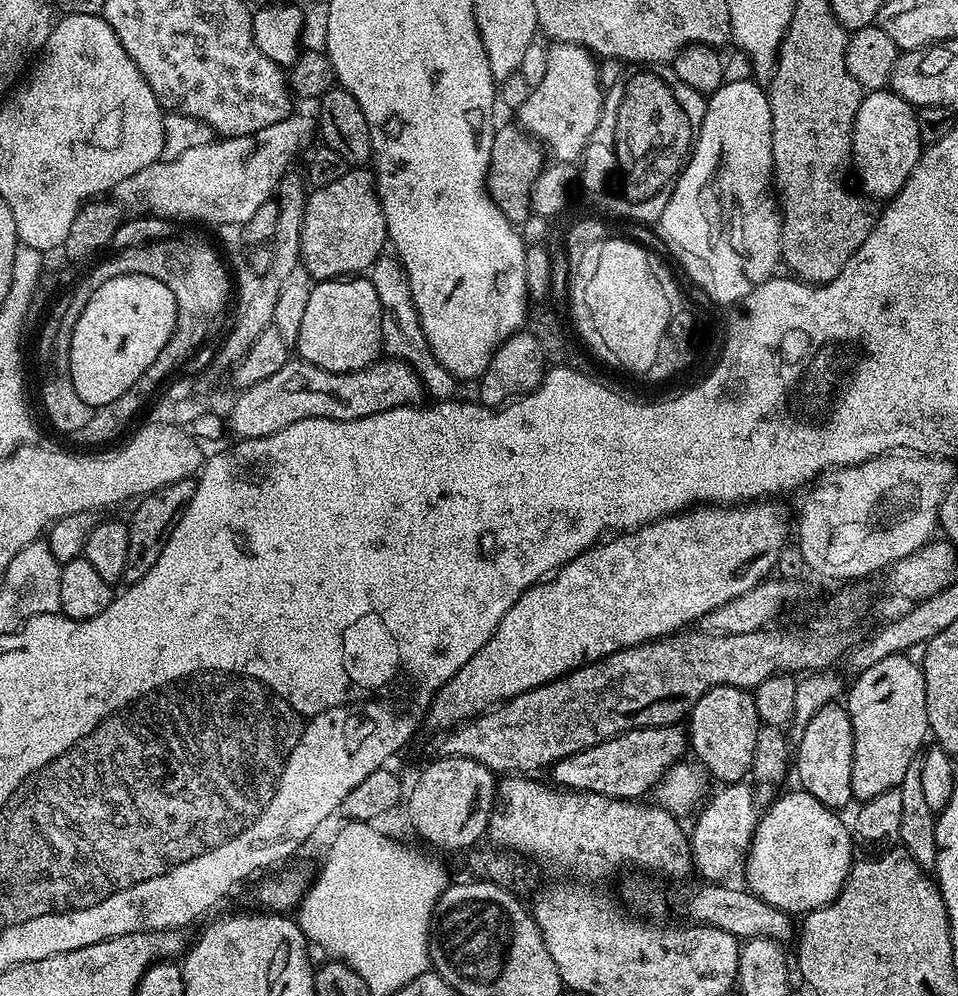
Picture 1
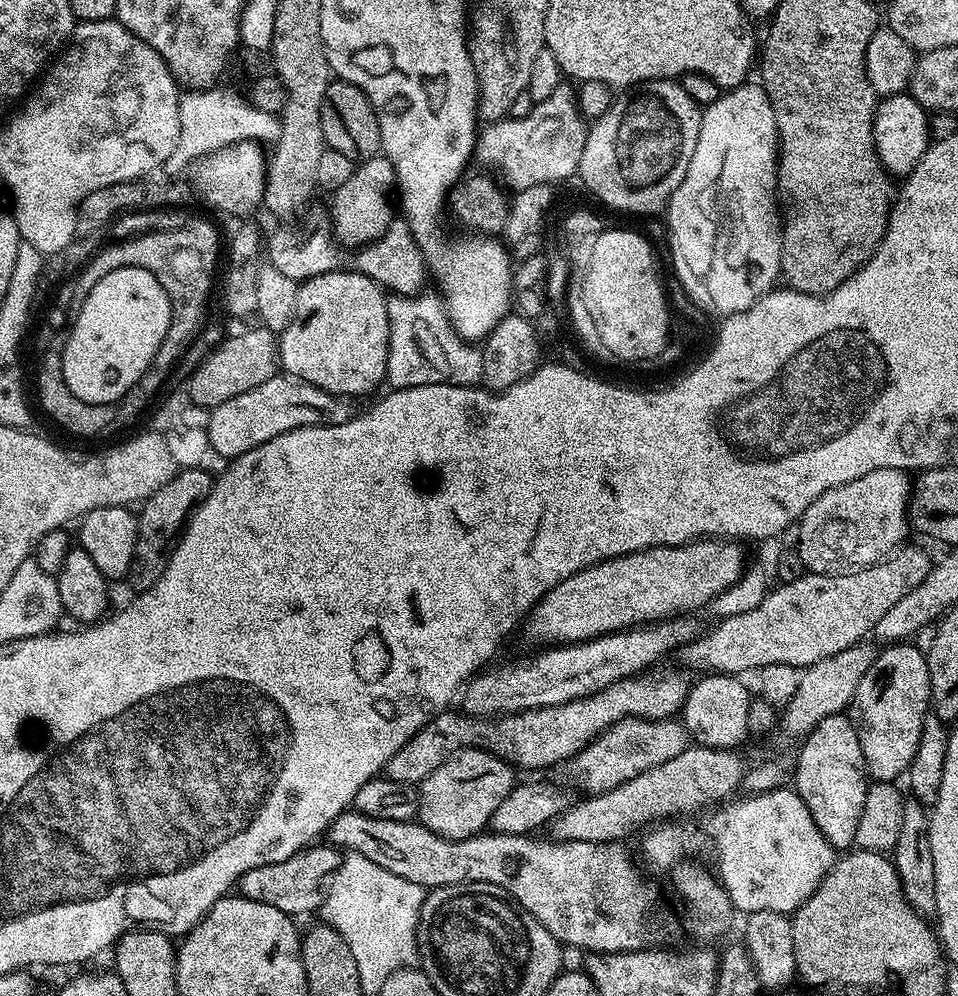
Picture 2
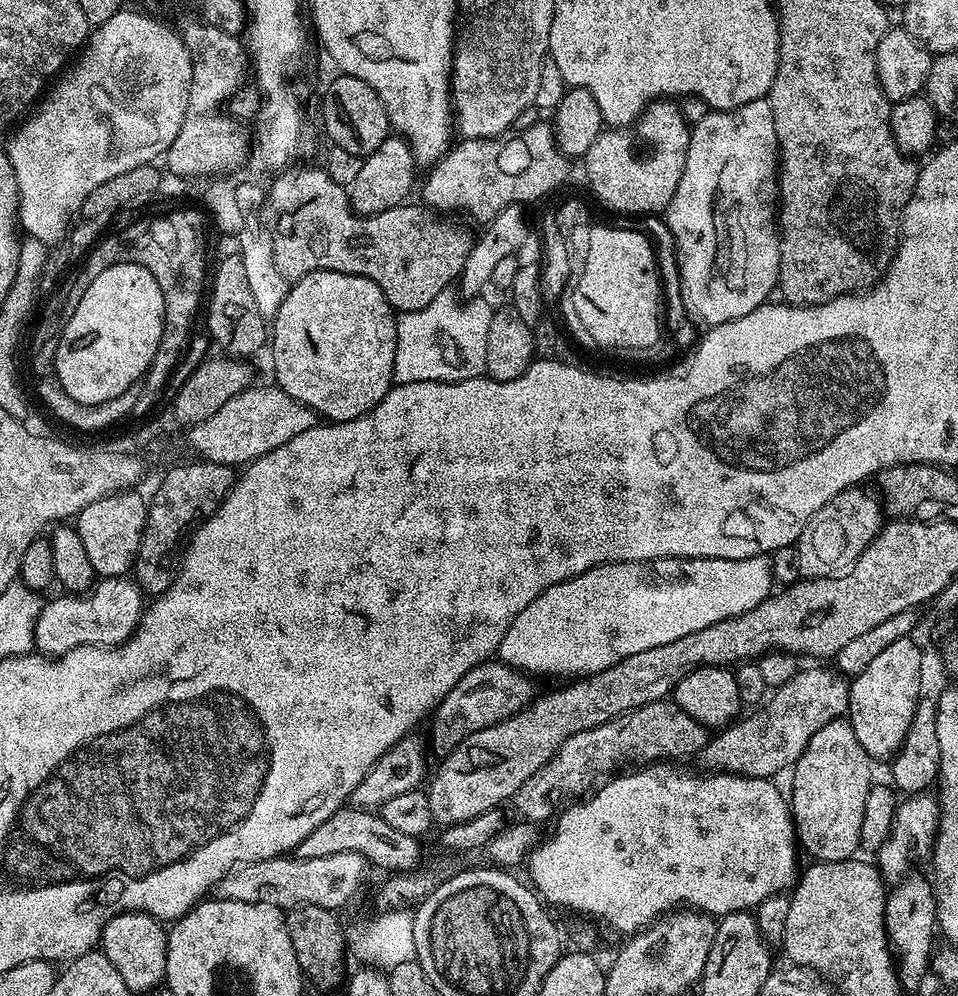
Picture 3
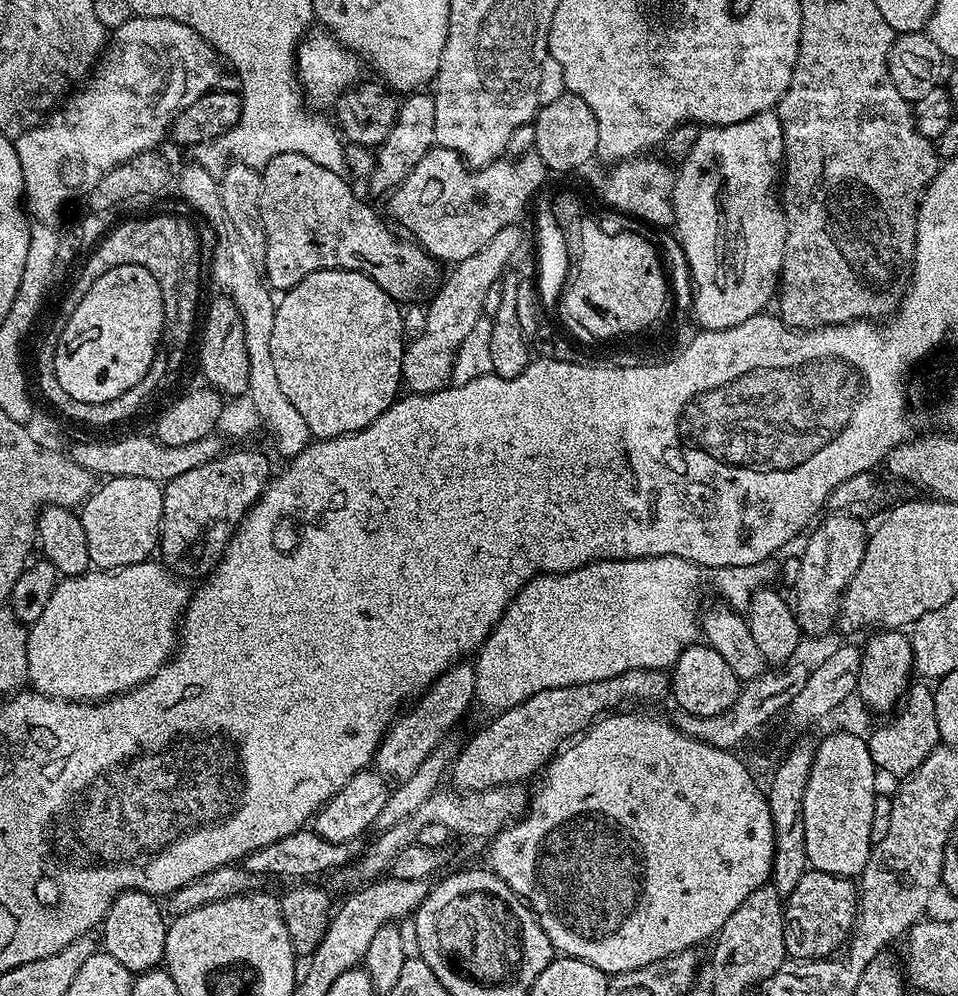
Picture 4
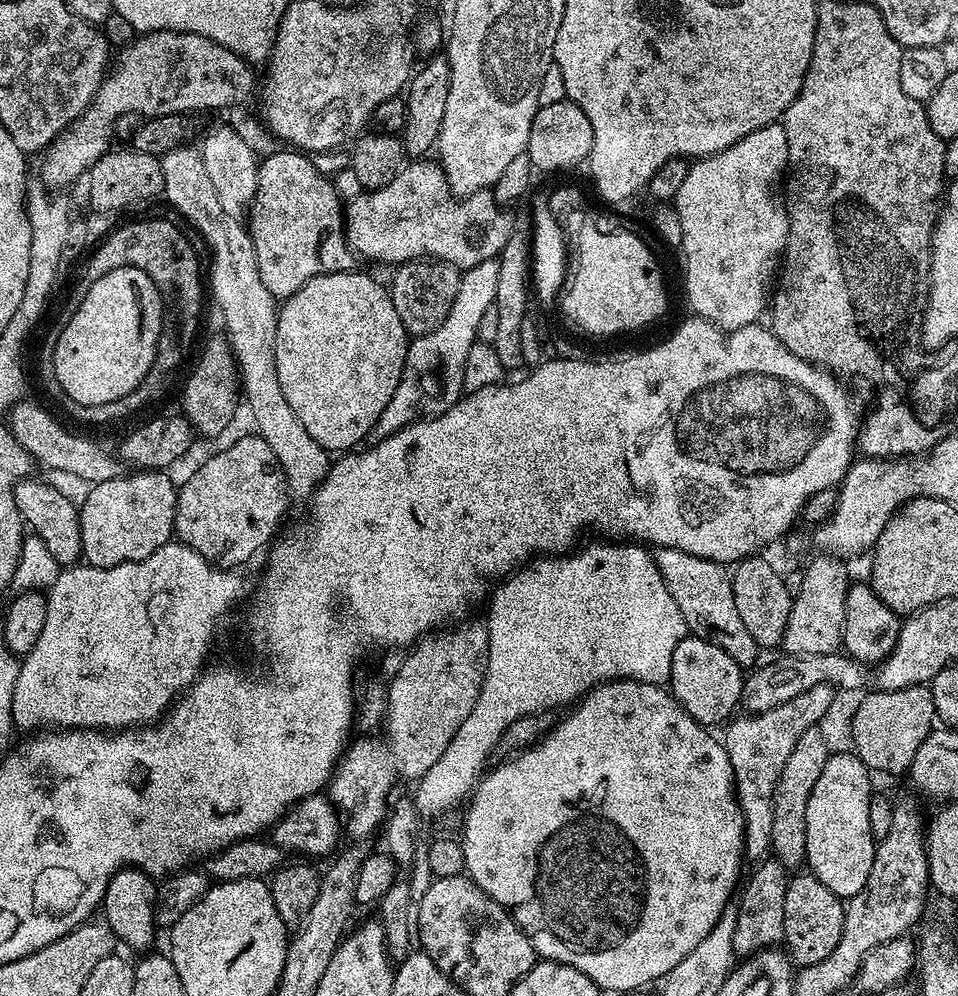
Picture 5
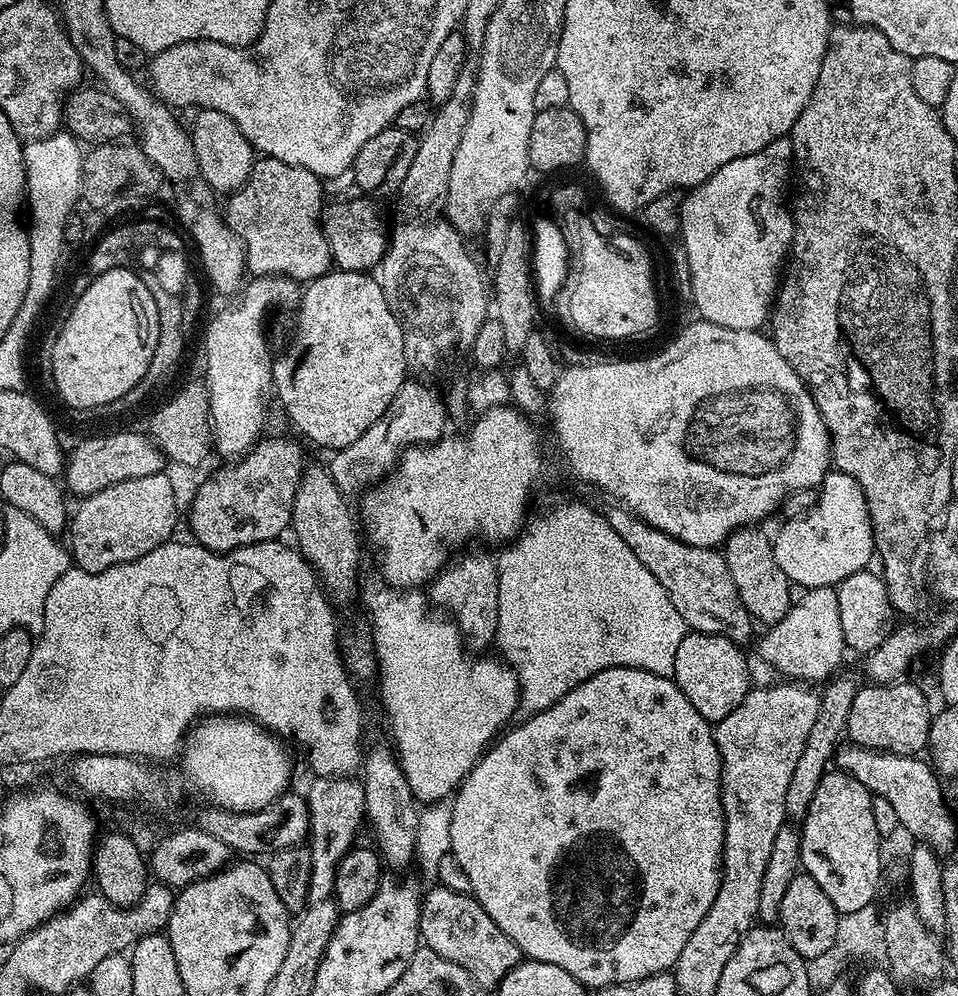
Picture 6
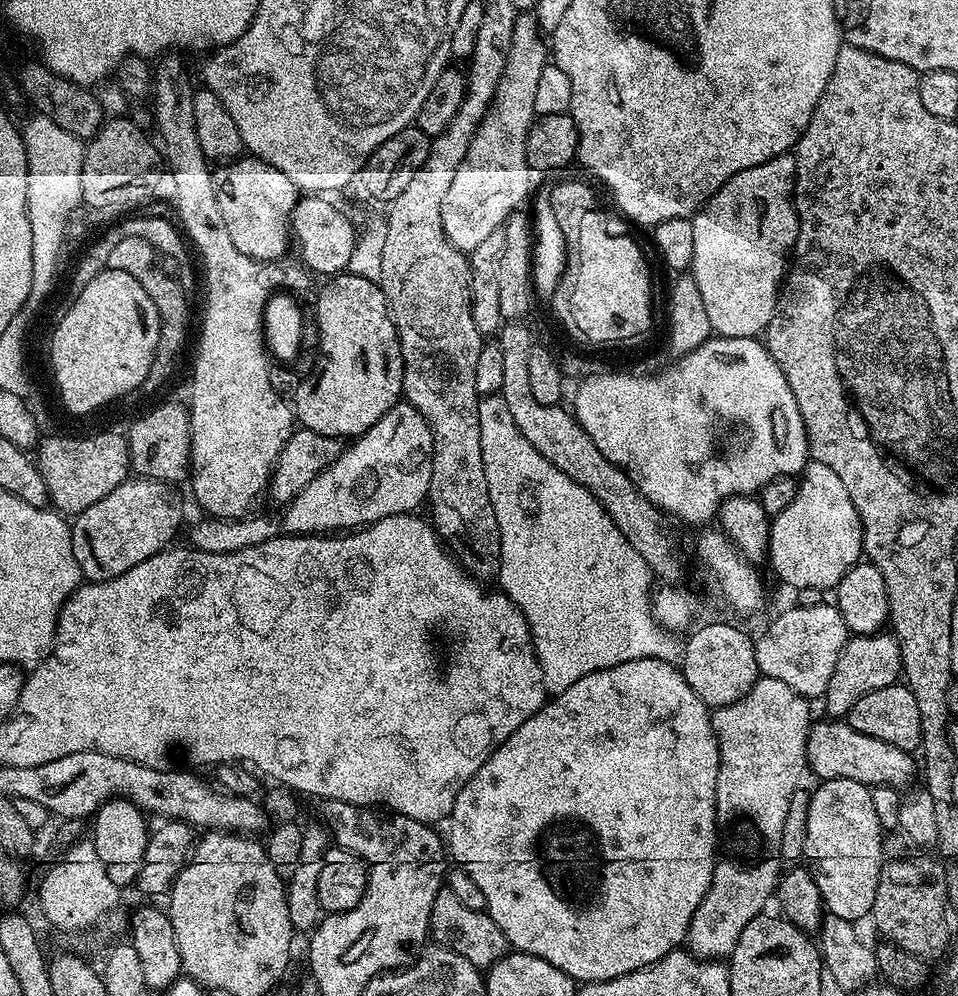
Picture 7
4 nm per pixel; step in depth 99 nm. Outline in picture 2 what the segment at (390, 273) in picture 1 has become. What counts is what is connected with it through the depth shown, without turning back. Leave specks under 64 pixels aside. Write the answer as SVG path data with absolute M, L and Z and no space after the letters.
M435 291L427 292L415 296L392 294L387 297L387 383L393 389L431 384L479 385L482 381L481 349L475 343L460 339L448 321L444 301Z

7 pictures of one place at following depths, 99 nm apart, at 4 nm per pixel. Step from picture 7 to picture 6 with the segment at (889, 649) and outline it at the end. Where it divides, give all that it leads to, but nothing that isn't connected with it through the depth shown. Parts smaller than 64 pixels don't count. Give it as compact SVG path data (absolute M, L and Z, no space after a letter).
M839 676L829 679L823 685L824 692L819 693L818 722L814 722L814 727L810 729L810 738L806 738L806 746L798 757L798 766L794 766L790 786L786 786L786 817L796 822L803 821L805 814L810 810L810 798L814 798L814 790L818 790L818 782L822 782L825 772L829 771L836 749L848 726L850 706L854 702L858 684L848 676Z

